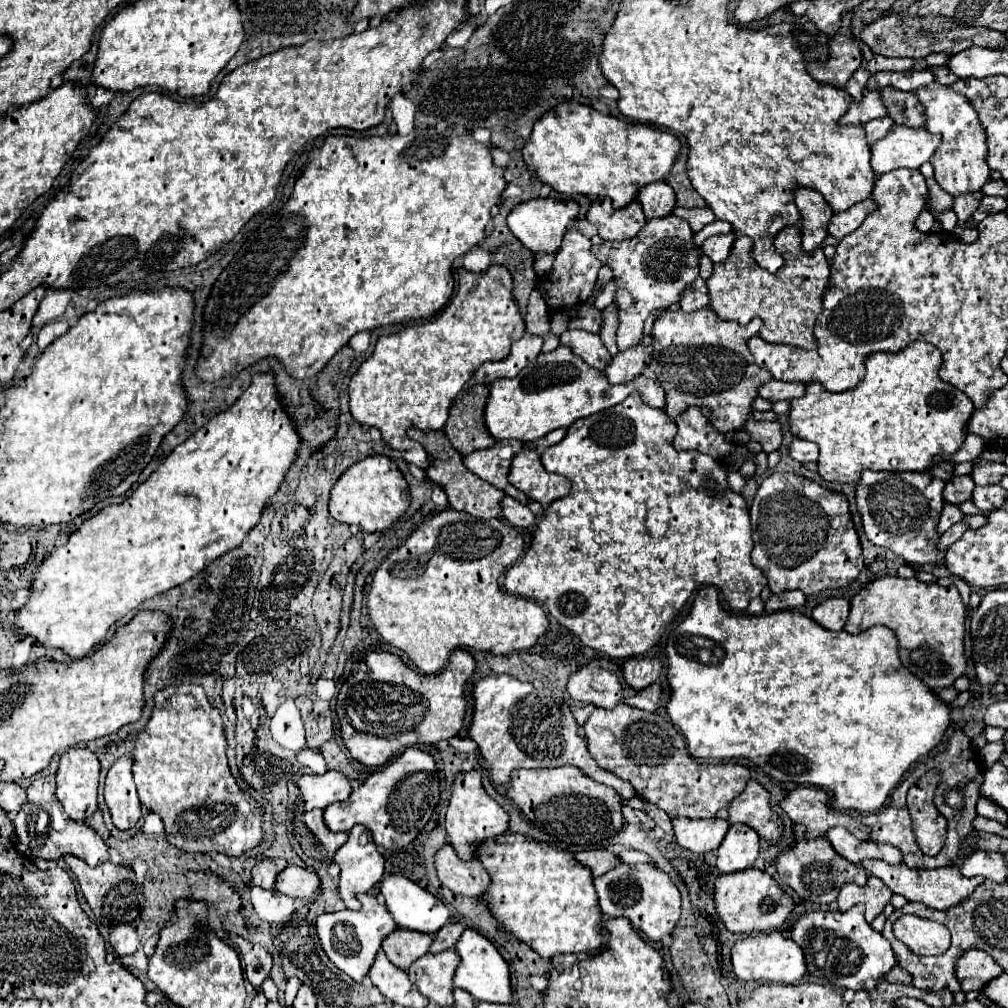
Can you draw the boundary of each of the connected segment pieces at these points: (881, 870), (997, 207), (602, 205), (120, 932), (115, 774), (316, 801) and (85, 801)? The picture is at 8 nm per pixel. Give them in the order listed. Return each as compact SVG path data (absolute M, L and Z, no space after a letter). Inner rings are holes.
M867 860L861 862L861 866L865 870L869 870L873 876L881 878L893 894L901 894L905 896L909 902L923 902L929 908L935 910L949 910L957 904L961 904L965 898L969 898L973 894L973 890L985 882L983 876L975 876L975 878L965 878L963 874L959 874L959 870L951 870L951 866L945 868L935 868L935 870L911 870L909 866L903 864L887 864L883 860Z
M983 196L977 210L973 212L973 220L981 222L985 216L989 214L999 214L1007 208L1007 198L999 198L999 196Z
M609 198L593 200L587 220L597 224L603 240L631 240L647 224L643 206L639 202L631 202L631 206L617 210Z
M117 924L109 934L109 942L119 956L133 954L139 948L139 936L133 924Z
M121 756L109 770L105 780L105 802L111 810L113 824L119 830L131 830L143 816L143 806L133 782L133 756Z
M329 770L323 776L309 774L297 780L297 786L305 800L305 810L327 808L333 802L347 800L351 794L351 782L343 772Z
M69 748L57 770L57 798L73 820L85 822L97 810L97 784L97 756L89 748Z

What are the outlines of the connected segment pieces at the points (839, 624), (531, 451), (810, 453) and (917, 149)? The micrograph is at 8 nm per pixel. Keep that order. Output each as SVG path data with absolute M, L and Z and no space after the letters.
M829 598L813 610L813 620L827 630L843 630L849 618L851 604L845 598Z
M523 448L513 458L509 482L543 506L567 496L571 490L571 480L559 474L551 474L543 468L541 454L535 448Z
M795 438L791 442L791 458L797 462L815 462L819 458L819 446L815 446L815 442Z
M895 124L887 138L871 146L871 166L875 174L885 174L895 168L921 168L923 162L929 162L939 144L941 138L925 128Z

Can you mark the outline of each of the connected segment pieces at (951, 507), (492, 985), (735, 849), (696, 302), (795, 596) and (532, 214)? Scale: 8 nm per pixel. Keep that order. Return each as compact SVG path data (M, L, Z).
M945 504L945 508L943 508L943 512L941 512L941 520L939 520L939 526L937 526L937 530L939 532L945 532L949 526L953 526L955 522L959 522L959 520L963 520L963 512L961 512L961 508L957 506L957 504Z
M467 928L457 942L457 952L461 956L461 966L455 972L453 984L455 988L467 990L475 1000L495 1002L495 1004L511 1004L513 990L511 990L511 972L507 960L499 954L491 940L481 936L479 932Z
M731 824L717 850L717 868L723 874L747 870L759 856L759 834L745 824Z
M697 278L697 280L683 292L683 298L681 298L679 306L681 306L683 312L695 312L695 310L707 308L709 302L711 302L711 298L709 298L707 284L705 284L703 278Z
M789 590L783 594L773 594L765 602L765 612L779 612L779 610L795 610L805 604L805 594L801 590Z
M535 198L529 202L517 204L507 216L509 230L533 252L557 252L561 248L563 236L573 220L579 216L579 204L575 200L555 200L555 198Z

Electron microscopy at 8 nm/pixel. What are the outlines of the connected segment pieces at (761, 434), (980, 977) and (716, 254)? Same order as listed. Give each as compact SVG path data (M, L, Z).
M751 418L751 422L747 422L747 426L743 430L747 430L751 434L751 440L755 440L763 446L763 452L773 452L783 442L783 430L781 430L779 422L755 422Z
M969 950L957 962L957 978L965 992L969 990L983 992L985 986L1001 974L1003 968L987 952L981 950Z
M729 232L729 234L721 234L721 236L711 236L703 242L703 254L709 256L715 264L717 262L723 262L727 260L727 254L731 252L731 246L735 244L737 240L737 234L735 232Z

